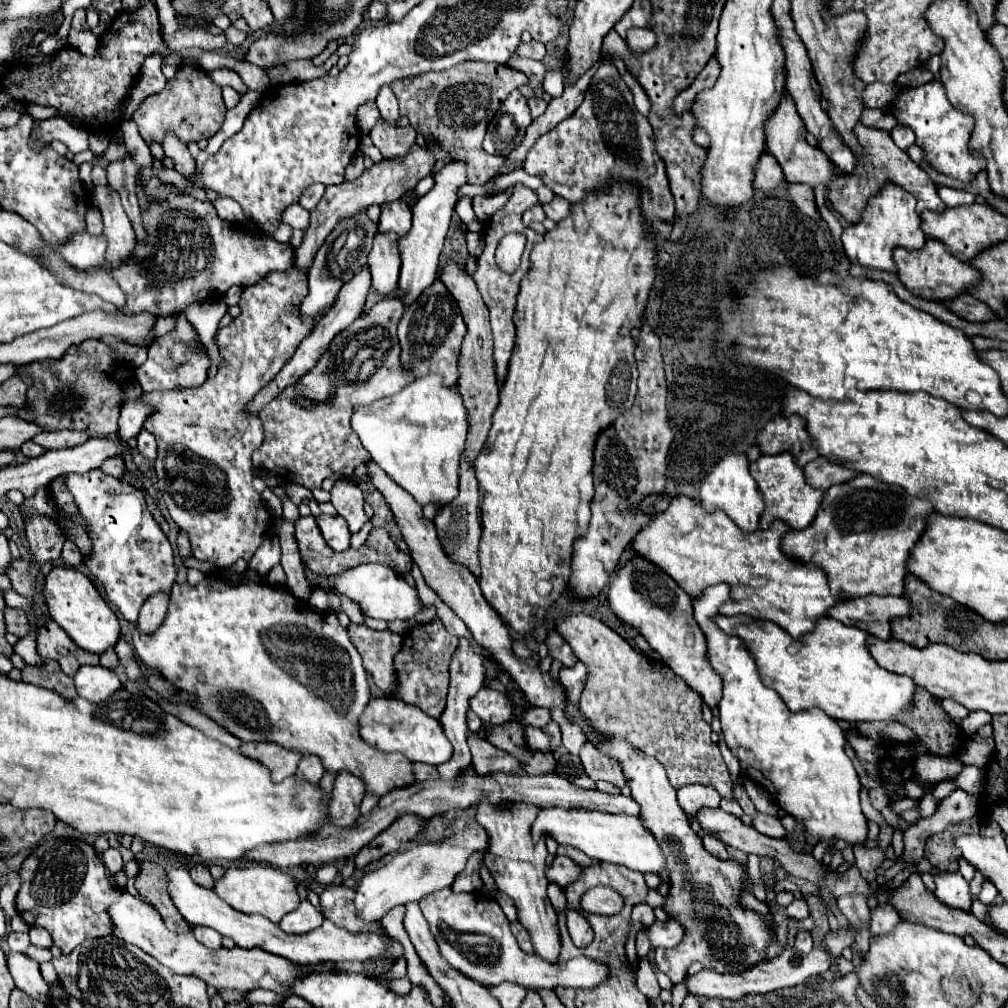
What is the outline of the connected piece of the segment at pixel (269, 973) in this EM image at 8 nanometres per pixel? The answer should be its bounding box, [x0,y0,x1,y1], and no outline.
[108,892,364,992]

